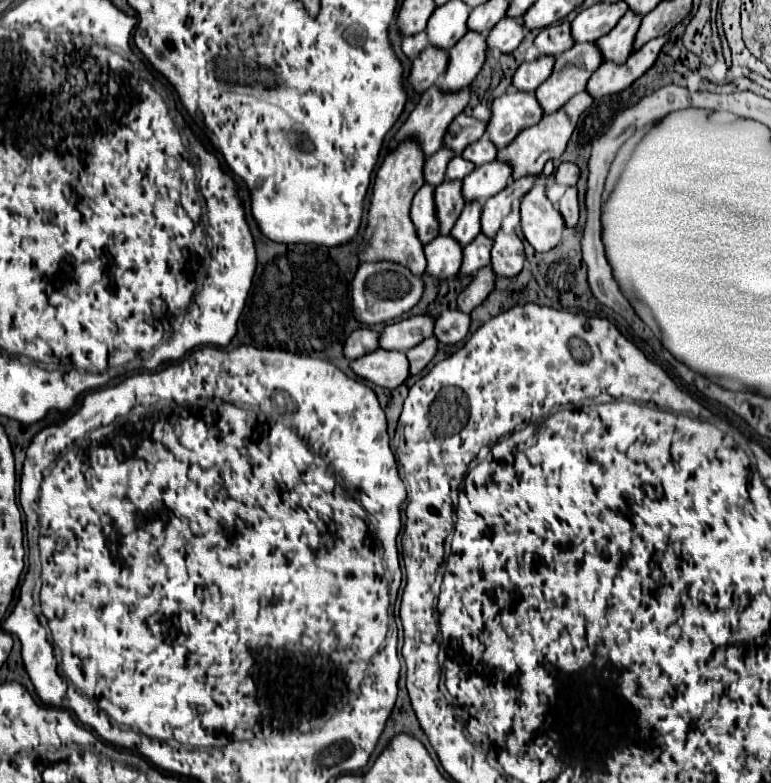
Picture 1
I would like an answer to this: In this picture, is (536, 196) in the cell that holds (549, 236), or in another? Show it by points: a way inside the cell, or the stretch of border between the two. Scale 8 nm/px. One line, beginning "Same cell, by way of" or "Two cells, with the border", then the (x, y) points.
Same cell, by way of (549, 217)

